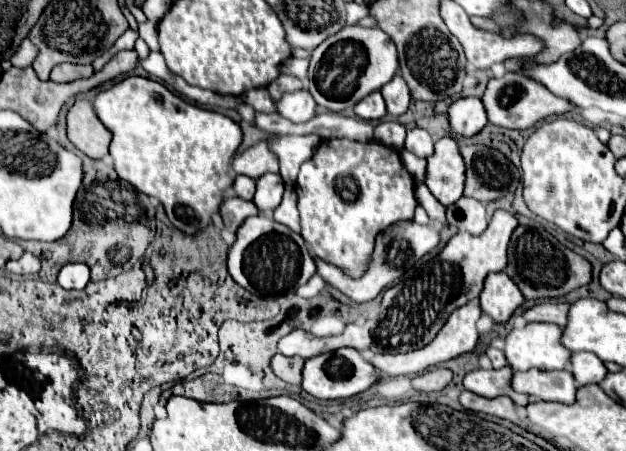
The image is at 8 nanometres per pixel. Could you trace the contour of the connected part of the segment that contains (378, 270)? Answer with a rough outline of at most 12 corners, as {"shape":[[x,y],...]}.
{"shape":[[398,221],[376,237],[362,277],[316,259],[326,283],[374,299],[440,243],[430,225]]}

